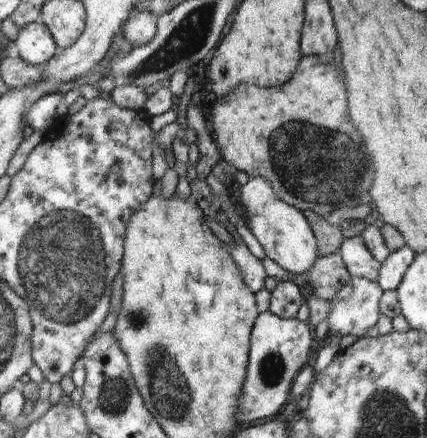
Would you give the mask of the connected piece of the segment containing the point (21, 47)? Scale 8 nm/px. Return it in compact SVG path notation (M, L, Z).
M42 21L22 29L16 40L16 53L34 66L48 65L58 53L58 47L51 28Z

